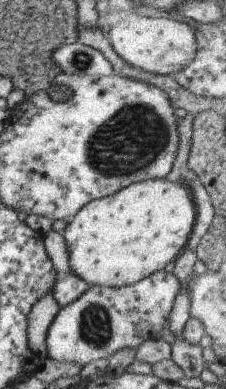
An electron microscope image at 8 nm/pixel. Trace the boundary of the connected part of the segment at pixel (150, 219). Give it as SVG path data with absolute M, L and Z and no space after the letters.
M166 179L133 183L114 195L90 200L62 231L72 274L89 286L124 287L160 271L187 247L196 207L187 184Z

